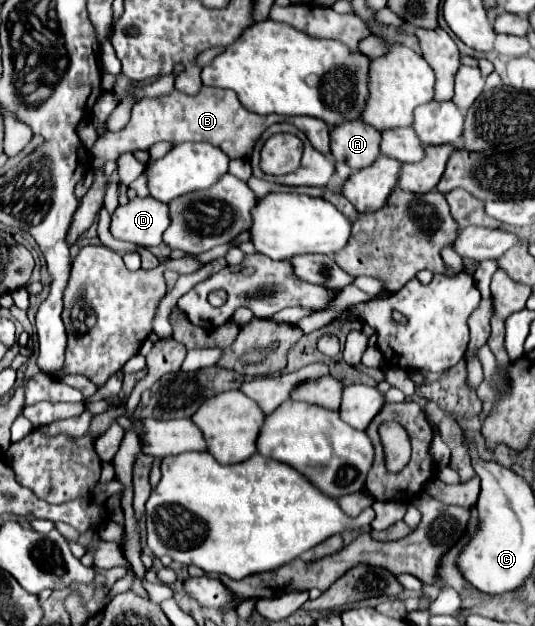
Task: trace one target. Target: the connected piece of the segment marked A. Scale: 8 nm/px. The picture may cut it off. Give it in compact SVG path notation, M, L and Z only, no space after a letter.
M359 120L359 124L341 124L341 128L331 130L331 154L337 162L345 162L351 170L361 170L371 166L381 154L381 134L371 126Z

